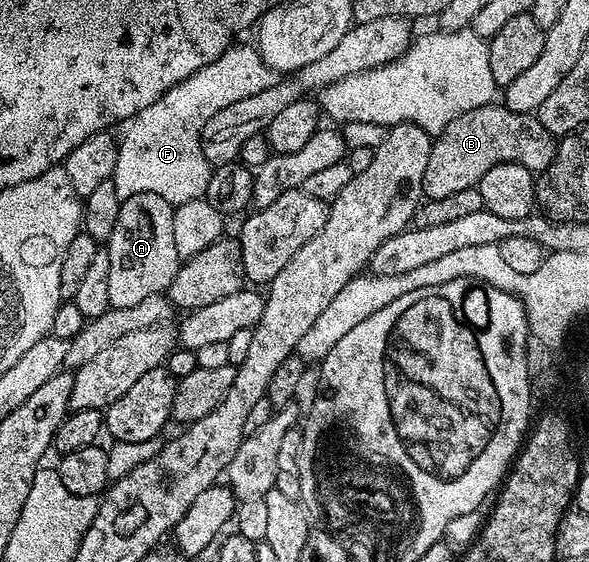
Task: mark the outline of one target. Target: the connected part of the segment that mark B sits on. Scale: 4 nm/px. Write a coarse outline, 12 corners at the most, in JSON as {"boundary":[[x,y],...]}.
{"boundary":[[500,103],[435,136],[422,193],[478,187],[500,164],[544,172],[558,141]]}

